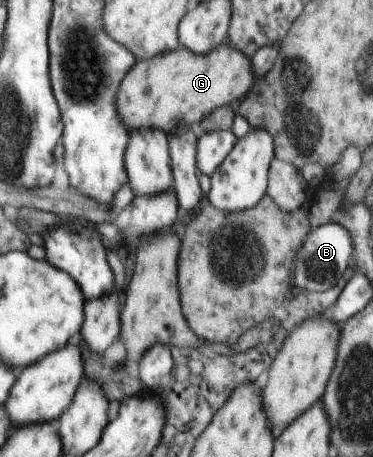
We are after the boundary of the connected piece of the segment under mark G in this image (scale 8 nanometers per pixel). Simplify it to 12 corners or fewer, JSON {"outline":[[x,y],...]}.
{"outline":[[231,45],[143,59],[117,109],[129,132],[201,122],[242,99],[252,60]]}

